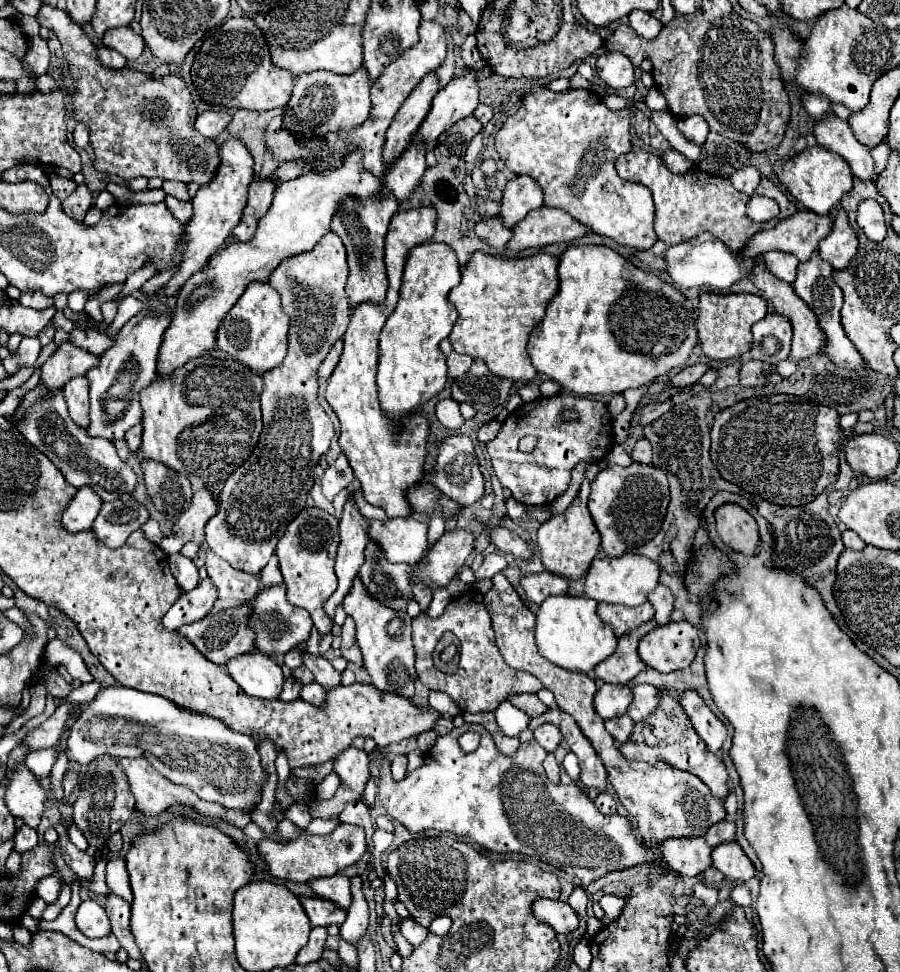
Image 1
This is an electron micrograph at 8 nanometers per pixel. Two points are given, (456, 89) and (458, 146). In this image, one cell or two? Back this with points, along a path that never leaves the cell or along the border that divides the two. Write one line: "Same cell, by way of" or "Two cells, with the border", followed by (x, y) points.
Two cells, with the border (435, 148), (438, 137), (446, 129), (455, 125), (464, 117), (474, 114)

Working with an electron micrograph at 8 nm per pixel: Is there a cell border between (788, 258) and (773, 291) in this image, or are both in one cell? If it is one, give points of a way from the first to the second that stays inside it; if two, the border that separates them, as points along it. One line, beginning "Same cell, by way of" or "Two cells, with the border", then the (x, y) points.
Two cells, with the border (762, 262), (764, 267), (767, 268), (767, 272), (771, 273), (771, 276), (776, 276), (779, 280), (792, 285)

